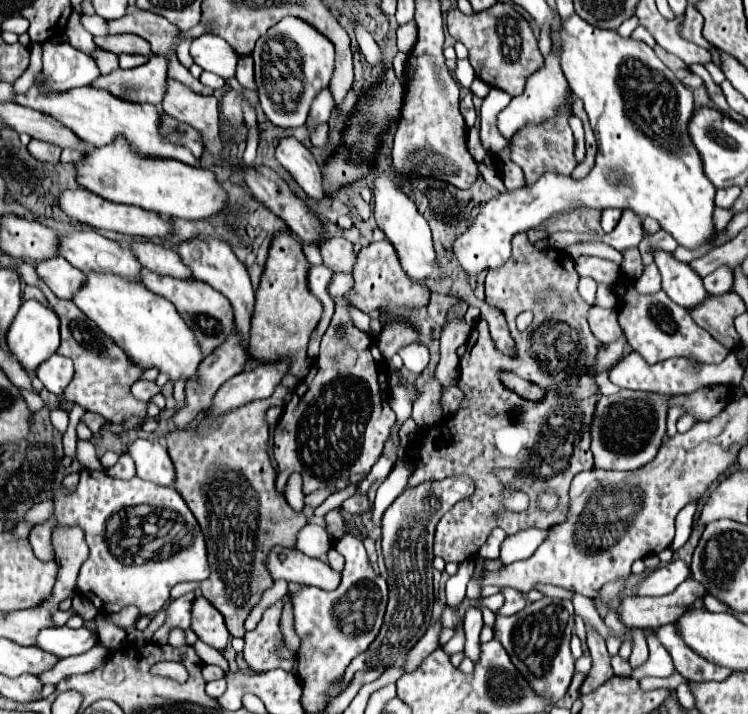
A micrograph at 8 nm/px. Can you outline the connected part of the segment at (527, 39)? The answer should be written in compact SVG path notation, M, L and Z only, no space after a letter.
M497 3L475 15L463 15L459 9L451 9L447 13L447 31L455 41L461 41L469 49L475 75L487 85L503 89L511 97L523 93L527 77L543 63L543 55L537 49L537 39L529 23L511 5Z

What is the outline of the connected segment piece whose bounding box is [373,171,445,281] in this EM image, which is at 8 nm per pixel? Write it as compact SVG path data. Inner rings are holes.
M377 173L375 177L375 221L379 229L387 235L387 239L393 243L397 251L397 259L401 263L401 269L415 281L443 281L445 273L439 269L439 259L433 249L431 241L431 229L425 217L417 211L417 205L401 191L401 187L395 183L395 175Z

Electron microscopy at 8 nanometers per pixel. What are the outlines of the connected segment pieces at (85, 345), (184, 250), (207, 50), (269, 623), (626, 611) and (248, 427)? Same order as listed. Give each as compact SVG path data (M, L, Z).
M23 261L23 263L19 263L15 267L15 271L21 275L21 279L27 285L35 285L35 287L39 287L45 293L51 309L57 313L57 317L61 321L61 325L59 325L61 347L59 347L57 353L73 359L73 363L75 363L75 377L69 383L69 387L65 389L65 393L63 393L65 401L67 403L79 403L87 411L103 415L111 423L119 423L121 425L129 417L139 417L143 421L147 403L137 401L131 395L131 385L139 379L143 369L137 367L135 363L131 363L129 357L95 323L91 323L91 319L87 319L75 307L73 301L63 301L57 295L53 295L53 291L39 279L39 275L37 275L37 271L35 271L35 267L31 263Z
M195 237L187 243L181 243L175 251L181 255L183 263L193 271L193 275L199 281L209 283L213 289L217 289L219 293L223 293L231 301L231 307L233 307L233 313L235 313L235 323L237 323L237 329L241 331L243 347L247 351L249 349L251 315L253 315L253 307L255 307L255 293L253 293L253 287L251 287L249 273L247 273L245 265L235 257L235 253L231 251L231 247L225 241L215 239L215 237Z
M201 35L191 45L191 55L195 63L207 71L221 75L225 81L235 77L237 53L231 51L229 43L217 35Z
M285 595L281 601L269 605L257 625L257 629L245 633L245 661L253 671L269 671L283 667L285 671L291 671L297 675L297 653L289 649L277 651L281 647L281 631L279 631L279 619L283 605L289 601L289 595Z
M695 579L683 581L677 591L663 597L625 597L617 609L621 621L631 627L661 627L673 623L681 611L689 609L697 599L705 597L707 591Z
M279 385L269 399L247 403L245 407L231 409L217 417L207 417L207 421L197 425L197 431L183 429L167 433L167 451L175 465L175 489L197 517L209 553L211 577L197 587L203 597L225 617L227 629L233 637L243 637L243 623L249 611L259 603L263 591L273 585L273 579L265 567L269 551L275 545L293 547L299 529L307 525L307 517L303 513L295 513L287 499L275 491L275 469L271 467L267 455L269 425L265 423L265 411L269 407L283 407L289 399L289 389Z

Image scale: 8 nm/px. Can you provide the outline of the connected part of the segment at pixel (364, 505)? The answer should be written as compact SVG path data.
M353 495L347 501L343 501L343 509L351 515L365 515L369 513L369 499L367 495Z

